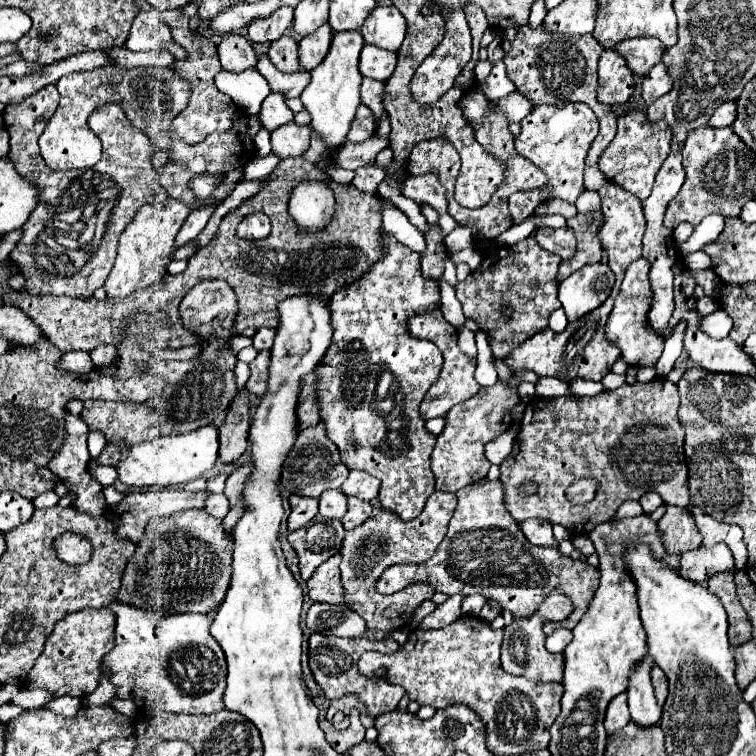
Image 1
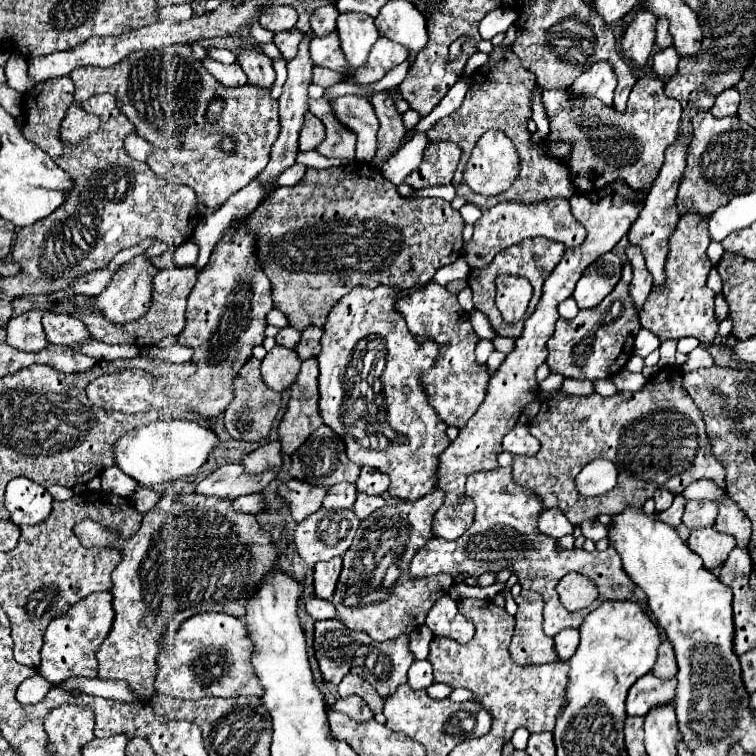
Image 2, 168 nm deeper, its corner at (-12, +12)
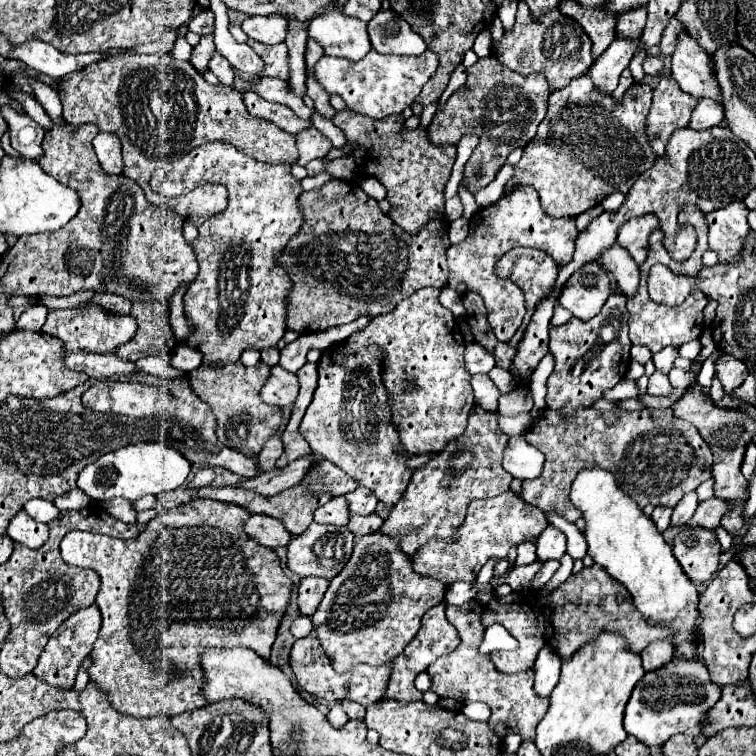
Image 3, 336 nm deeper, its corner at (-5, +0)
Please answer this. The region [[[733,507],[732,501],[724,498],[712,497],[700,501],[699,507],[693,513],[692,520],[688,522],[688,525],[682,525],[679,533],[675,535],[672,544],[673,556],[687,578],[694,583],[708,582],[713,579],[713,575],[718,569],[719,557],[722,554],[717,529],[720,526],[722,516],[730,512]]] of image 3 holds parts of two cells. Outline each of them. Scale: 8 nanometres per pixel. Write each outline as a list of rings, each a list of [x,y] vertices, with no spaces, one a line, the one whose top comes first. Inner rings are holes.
[[[712,497],[700,501],[699,507],[693,513],[692,520],[688,522],[688,525],[717,530],[722,516],[730,512],[733,507],[732,501],[724,498]]]
[[[682,525],[672,544],[675,556],[687,578],[696,582],[708,582],[718,569],[722,554],[716,529]]]

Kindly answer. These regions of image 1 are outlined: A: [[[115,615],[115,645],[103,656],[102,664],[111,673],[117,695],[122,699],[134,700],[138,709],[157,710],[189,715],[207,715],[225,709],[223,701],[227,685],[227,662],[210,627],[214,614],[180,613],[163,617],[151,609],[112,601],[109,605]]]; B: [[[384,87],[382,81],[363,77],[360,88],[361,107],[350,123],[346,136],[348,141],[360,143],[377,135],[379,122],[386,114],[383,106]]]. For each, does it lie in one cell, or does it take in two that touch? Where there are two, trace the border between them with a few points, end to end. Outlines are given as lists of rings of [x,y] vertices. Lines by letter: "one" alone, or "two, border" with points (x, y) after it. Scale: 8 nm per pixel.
A: one
B: two, border (361, 103), (371, 111), (374, 117), (374, 130), (372, 132), (374, 135)

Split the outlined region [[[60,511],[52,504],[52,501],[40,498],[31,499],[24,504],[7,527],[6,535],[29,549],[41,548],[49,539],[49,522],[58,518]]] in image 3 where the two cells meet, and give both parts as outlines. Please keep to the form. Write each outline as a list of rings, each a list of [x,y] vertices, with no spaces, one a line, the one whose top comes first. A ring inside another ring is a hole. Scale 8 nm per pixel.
[[[40,498],[31,499],[24,504],[22,510],[26,512],[36,522],[48,524],[59,517],[60,511],[52,504],[52,501],[42,500]]]
[[[21,509],[11,519],[6,535],[13,540],[13,543],[19,543],[29,549],[36,550],[49,539],[50,530],[47,526],[48,524],[36,522]]]

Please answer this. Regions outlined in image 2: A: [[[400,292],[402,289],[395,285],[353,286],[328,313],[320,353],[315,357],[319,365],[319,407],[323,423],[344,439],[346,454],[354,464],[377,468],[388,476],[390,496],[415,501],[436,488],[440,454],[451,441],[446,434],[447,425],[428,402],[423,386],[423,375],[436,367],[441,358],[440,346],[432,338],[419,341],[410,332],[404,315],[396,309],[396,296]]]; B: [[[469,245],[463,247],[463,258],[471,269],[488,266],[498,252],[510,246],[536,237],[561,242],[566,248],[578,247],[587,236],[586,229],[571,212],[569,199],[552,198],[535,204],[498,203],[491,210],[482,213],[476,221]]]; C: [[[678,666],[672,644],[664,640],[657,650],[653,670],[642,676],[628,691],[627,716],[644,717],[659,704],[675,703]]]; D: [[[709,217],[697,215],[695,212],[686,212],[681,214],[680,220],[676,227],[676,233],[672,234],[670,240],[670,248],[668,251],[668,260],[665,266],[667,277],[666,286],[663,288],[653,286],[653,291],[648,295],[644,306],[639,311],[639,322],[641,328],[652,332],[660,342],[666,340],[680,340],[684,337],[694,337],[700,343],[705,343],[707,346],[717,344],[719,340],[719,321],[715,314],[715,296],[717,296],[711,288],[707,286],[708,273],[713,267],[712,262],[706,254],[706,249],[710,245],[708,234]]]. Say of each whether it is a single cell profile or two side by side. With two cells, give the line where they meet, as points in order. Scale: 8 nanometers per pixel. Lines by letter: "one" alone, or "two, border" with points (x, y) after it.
A: one
B: one
C: two, border (650, 671), (661, 679), (674, 678)
D: one

